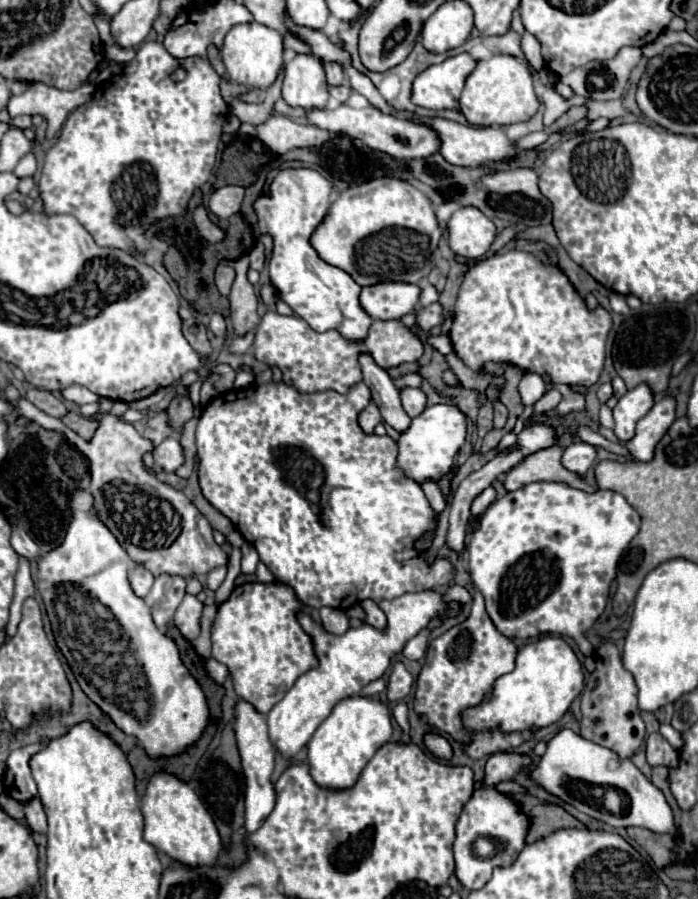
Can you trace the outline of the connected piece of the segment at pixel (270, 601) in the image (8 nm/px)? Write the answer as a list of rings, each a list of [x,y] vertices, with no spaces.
[[[244,584],[218,608],[212,626],[212,656],[230,668],[236,694],[268,714],[292,688],[300,674],[316,666],[312,638],[300,628],[296,612],[302,610],[288,584]]]

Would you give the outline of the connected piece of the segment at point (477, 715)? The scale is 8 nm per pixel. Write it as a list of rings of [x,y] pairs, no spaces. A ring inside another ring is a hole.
[[[544,636],[520,648],[516,668],[498,678],[490,698],[476,708],[468,708],[468,714],[462,714],[462,722],[468,730],[498,728],[502,732],[526,732],[532,726],[550,726],[568,712],[582,688],[584,670],[574,650],[562,638]]]

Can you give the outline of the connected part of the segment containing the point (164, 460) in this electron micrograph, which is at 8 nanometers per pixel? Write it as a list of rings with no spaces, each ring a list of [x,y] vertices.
[[[166,438],[162,444],[154,448],[154,462],[164,472],[176,472],[184,464],[184,450],[178,438]]]

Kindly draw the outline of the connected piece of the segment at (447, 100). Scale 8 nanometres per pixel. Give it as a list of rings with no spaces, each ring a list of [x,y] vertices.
[[[462,52],[446,58],[442,64],[428,66],[412,86],[412,102],[424,108],[458,108],[466,76],[476,68],[476,60]]]

